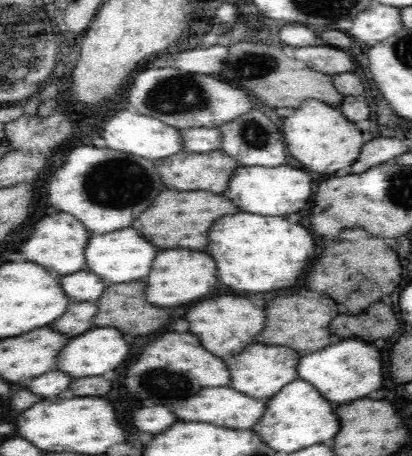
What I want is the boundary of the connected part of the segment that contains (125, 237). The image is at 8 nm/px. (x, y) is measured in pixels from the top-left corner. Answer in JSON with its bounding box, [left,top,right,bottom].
[84,228,157,284]

